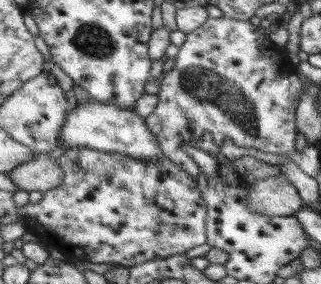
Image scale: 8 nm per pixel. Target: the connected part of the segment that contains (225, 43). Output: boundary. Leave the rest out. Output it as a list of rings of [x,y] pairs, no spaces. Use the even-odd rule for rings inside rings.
[[[209,17],[207,22],[201,25],[201,28],[195,29],[195,31],[186,35],[185,42],[180,46],[175,58],[175,66],[168,73],[162,75],[163,81],[161,81],[158,105],[151,115],[144,118],[147,129],[150,129],[150,132],[158,141],[163,155],[179,167],[181,167],[181,139],[183,139],[184,143],[187,143],[189,140],[203,140],[206,136],[211,138],[215,145],[219,147],[229,139],[229,141],[233,141],[239,147],[253,147],[253,149],[259,149],[259,151],[265,151],[265,153],[288,156],[289,153],[296,149],[296,135],[298,134],[296,130],[296,109],[302,96],[302,84],[299,77],[297,77],[297,72],[297,67],[289,61],[285,49],[277,47],[270,40],[268,33],[260,31],[250,21],[239,21],[225,17],[212,19]]]

